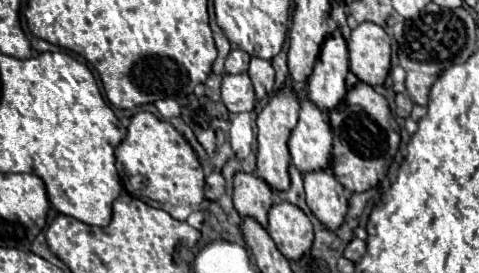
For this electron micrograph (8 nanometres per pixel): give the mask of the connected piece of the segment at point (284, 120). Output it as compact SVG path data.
M284 88L264 106L264 110L256 118L256 126L258 126L258 136L256 136L256 140L258 140L258 154L256 154L258 168L256 168L256 176L260 180L264 180L272 190L278 190L278 192L284 192L290 188L288 138L290 138L292 128L298 122L298 110L300 110L300 100L298 100L296 92L290 88Z

